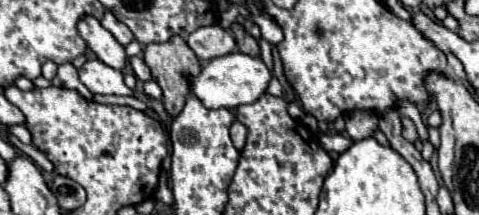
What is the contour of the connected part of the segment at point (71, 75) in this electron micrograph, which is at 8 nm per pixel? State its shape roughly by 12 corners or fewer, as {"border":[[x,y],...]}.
{"border":[[63,63],[51,81],[57,87],[77,89],[85,99],[93,93],[79,81],[77,69]]}

